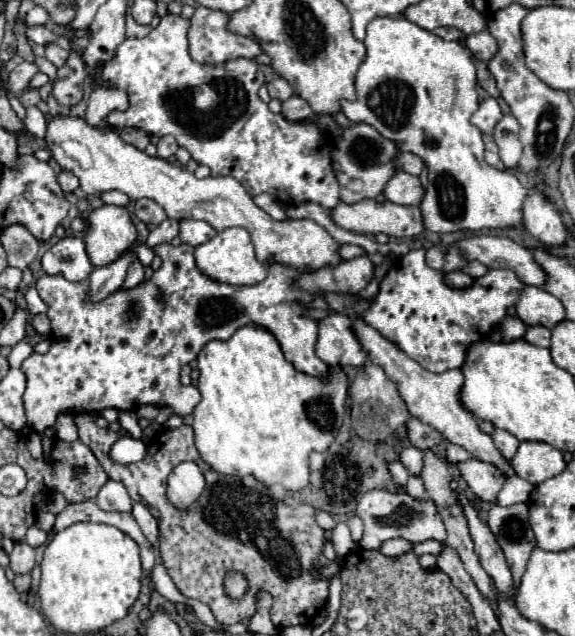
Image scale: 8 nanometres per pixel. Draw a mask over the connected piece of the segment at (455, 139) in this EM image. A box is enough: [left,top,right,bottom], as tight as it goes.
[341,16,527,234]

